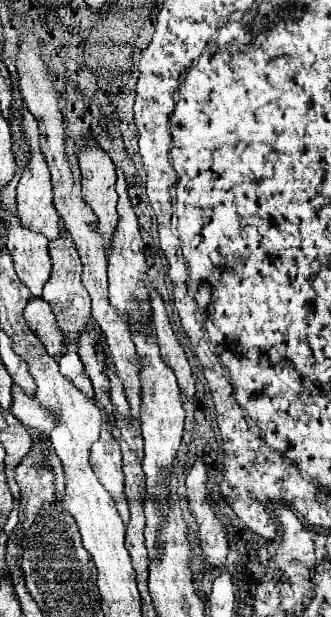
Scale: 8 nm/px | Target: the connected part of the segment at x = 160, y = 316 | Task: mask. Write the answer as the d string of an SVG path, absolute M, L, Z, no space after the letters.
M148 287L148 291L150 291L150 305L152 305L152 323L154 323L154 329L156 329L156 335L158 335L160 351L162 351L166 363L174 369L180 389L184 389L188 399L190 399L190 397L194 397L196 387L194 387L192 369L188 365L186 353L184 353L182 345L178 343L178 339L172 331L172 325L168 321L168 313L166 313L166 307L164 307L164 301L162 301L160 293L154 287Z

